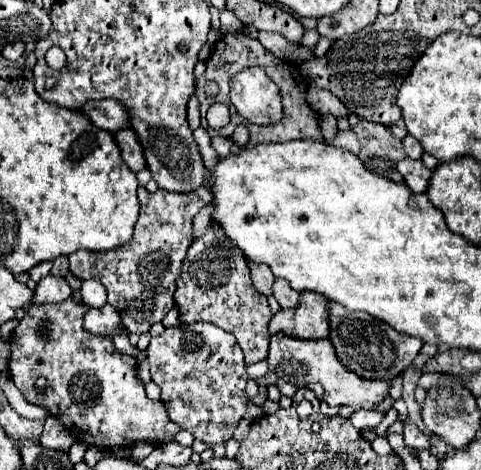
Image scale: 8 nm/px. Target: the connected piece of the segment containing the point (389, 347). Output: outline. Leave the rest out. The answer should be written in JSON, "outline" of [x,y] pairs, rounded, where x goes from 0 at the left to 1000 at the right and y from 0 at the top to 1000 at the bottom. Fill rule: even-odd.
{"outline":[[[688,643],[688,715],[705,766],[742,800],[763,809],[817,809],[825,804],[871,753],[879,723],[821,706],[805,689],[784,685],[784,677],[759,664],[730,664],[717,651]]]}

